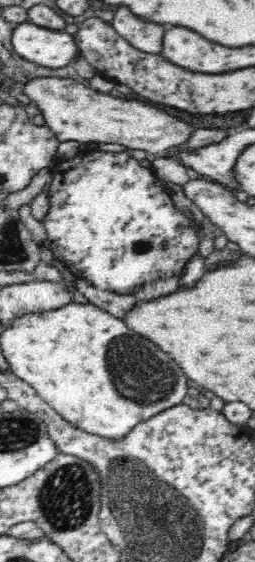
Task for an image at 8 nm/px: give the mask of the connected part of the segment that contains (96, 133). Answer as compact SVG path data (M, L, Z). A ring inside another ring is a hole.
M35 76L23 86L23 93L29 95L29 100L37 104L47 126L55 133L58 144L69 142L69 140L79 143L121 144L121 146L127 146L128 149L143 150L156 157L165 157L171 148L187 144L196 131L195 126L191 126L189 122L182 122L163 110L135 100L126 100L116 93L101 93L71 78Z

